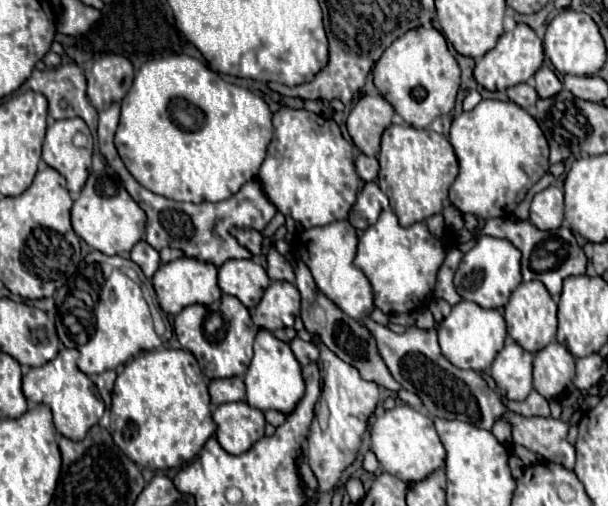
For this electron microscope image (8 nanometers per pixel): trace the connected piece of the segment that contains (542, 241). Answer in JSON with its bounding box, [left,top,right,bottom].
[482,218,588,300]

